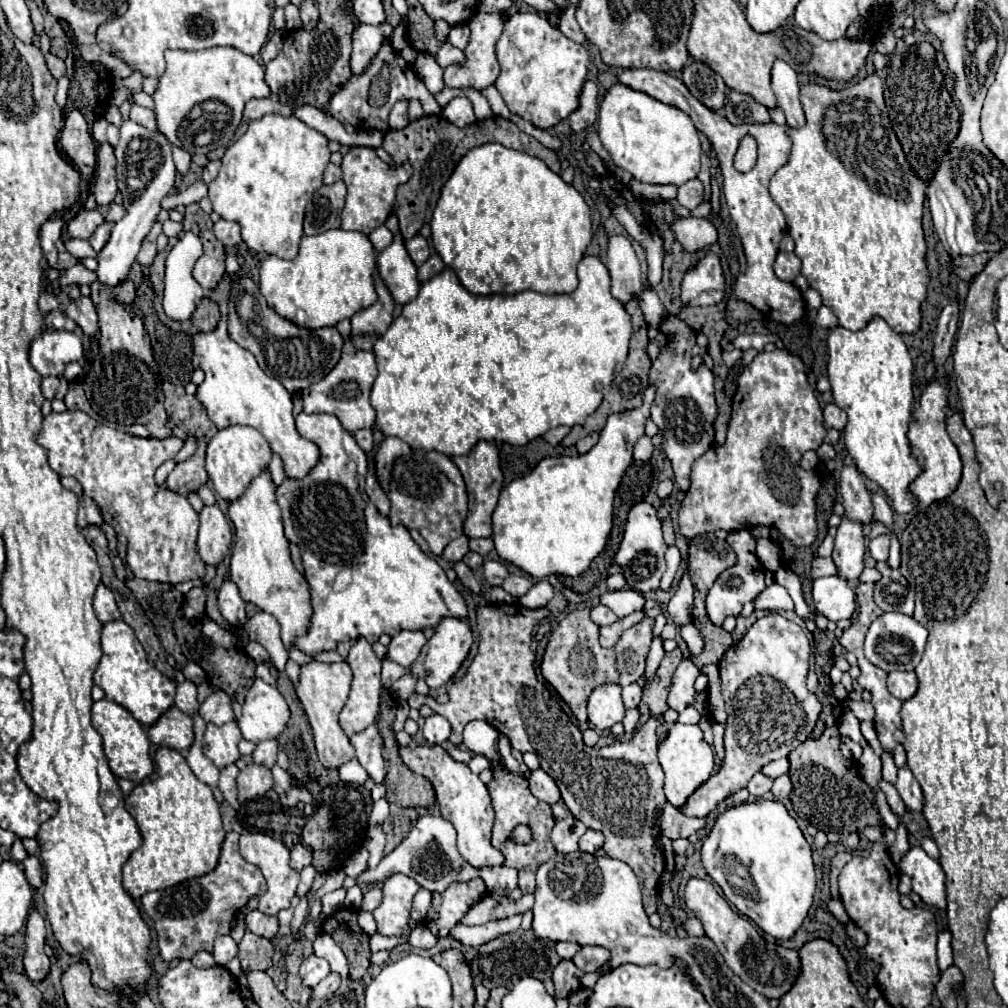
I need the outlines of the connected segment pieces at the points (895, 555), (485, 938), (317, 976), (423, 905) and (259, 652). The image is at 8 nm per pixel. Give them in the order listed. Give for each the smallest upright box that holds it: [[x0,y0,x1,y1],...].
[[888,535,900,569],[452,915,522,947],[300,955,330,987],[412,889,432,921],[246,643,270,663]]

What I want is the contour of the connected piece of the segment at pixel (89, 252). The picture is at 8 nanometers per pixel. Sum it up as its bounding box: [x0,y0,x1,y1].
[66,239,98,259]

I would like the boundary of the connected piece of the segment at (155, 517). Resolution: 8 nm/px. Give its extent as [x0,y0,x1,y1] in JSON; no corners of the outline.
[38,411,204,583]

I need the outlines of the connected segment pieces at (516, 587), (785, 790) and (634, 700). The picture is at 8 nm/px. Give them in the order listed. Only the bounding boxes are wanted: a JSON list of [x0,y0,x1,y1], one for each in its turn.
[[502,575,532,599],[772,773,792,799],[622,683,642,709]]

